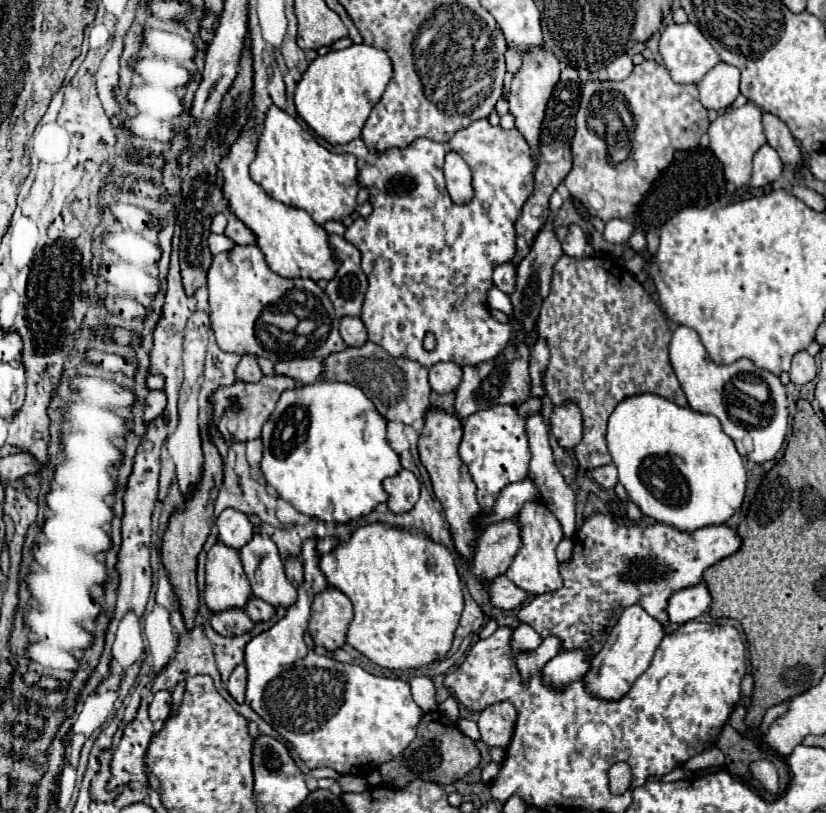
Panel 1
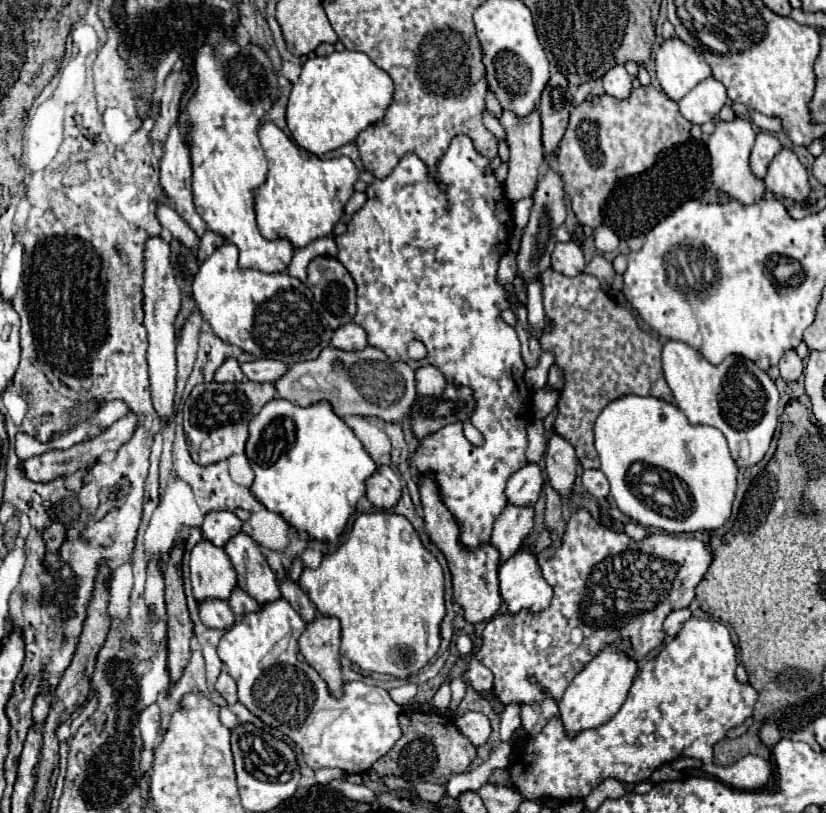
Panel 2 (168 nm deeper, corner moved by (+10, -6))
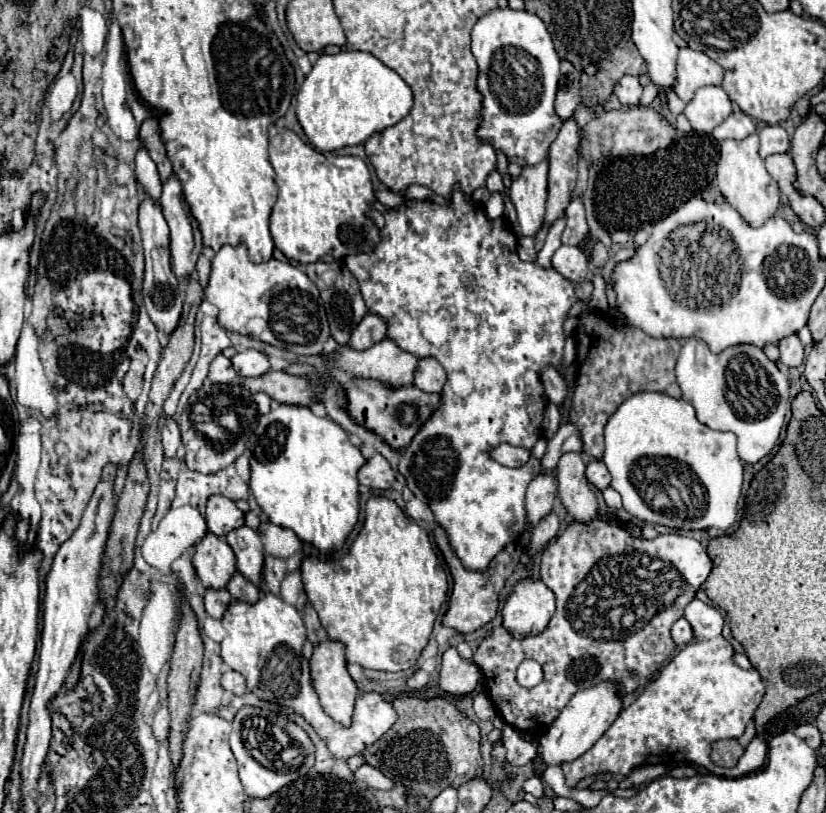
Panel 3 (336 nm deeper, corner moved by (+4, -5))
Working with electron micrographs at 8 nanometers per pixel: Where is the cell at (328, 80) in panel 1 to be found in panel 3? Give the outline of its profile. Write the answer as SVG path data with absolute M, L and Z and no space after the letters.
M341 50L333 56L319 56L297 92L295 110L311 146L319 152L333 152L345 146L363 144L371 134L397 124L409 114L411 106L411 88L397 72L369 52Z

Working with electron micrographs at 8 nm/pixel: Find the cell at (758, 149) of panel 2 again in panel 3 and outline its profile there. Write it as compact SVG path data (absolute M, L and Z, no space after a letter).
M775 124L775 126L763 126L759 130L759 138L761 138L761 150L759 150L761 158L787 152L789 144L791 144L789 134L779 124Z

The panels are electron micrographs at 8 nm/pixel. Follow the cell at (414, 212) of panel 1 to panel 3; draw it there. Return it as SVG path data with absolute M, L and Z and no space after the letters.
M459 184L453 186L451 196L447 198L447 204L435 204L431 200L411 200L401 208L391 208L383 212L385 216L385 226L379 230L381 240L377 242L377 246L365 254L349 254L345 256L345 264L347 268L355 274L363 300L369 308L369 314L375 314L379 318L385 320L387 324L387 338L393 340L401 350L411 352L417 358L425 358L425 356L433 356L435 360L439 360L439 364L445 368L447 372L447 384L443 388L443 404L441 408L423 424L423 428L419 430L419 434L413 438L413 442L403 450L401 454L401 462L399 462L399 472L405 476L407 486L411 488L411 492L427 502L435 514L435 520L447 530L449 534L449 542L455 550L455 554L459 556L459 560L463 562L463 566L467 570L485 570L487 564L495 558L495 554L509 542L517 540L525 526L527 526L527 518L525 518L525 508L523 508L523 500L525 500L525 490L527 484L539 474L539 460L537 458L529 458L529 462L521 468L505 468L497 462L491 460L489 450L501 442L507 442L511 446L521 446L531 450L537 442L537 438L541 436L541 420L545 414L545 406L547 406L547 394L543 390L539 372L545 366L555 366L559 368L561 358L563 358L563 322L565 316L569 312L569 308L575 304L577 296L573 292L571 282L567 282L559 272L555 270L543 270L541 266L537 266L535 262L521 262L517 256L517 234L511 230L509 222L505 218L497 218L491 220L485 212L485 208L481 204L475 204L471 196L467 196Z

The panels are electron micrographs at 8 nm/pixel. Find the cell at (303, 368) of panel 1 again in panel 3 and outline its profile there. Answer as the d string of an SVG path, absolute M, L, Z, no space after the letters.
M243 350L231 358L233 368L237 370L239 376L243 378L257 378L263 376L271 370L269 358L257 350Z

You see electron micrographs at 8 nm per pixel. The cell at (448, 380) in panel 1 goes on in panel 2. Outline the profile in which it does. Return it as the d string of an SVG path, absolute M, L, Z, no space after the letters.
M425 365L425 367L419 367L415 371L415 387L417 387L419 395L439 397L443 393L445 385L447 383L445 383L443 373L433 365Z

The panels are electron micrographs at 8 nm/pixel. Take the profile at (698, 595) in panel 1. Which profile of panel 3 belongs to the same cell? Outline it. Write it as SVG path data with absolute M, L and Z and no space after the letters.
M679 618L673 624L671 634L673 634L673 640L675 640L677 646L683 646L683 644L687 644L687 642L693 640L693 630L691 630L691 626L689 626L689 622L685 618Z

